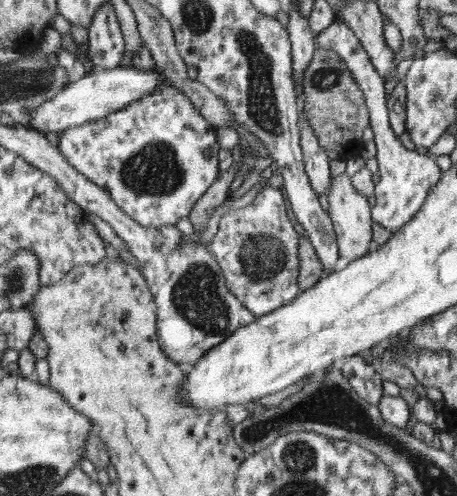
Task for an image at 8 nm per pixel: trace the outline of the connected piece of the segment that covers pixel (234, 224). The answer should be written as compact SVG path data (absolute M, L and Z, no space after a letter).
M270 184L264 185L249 206L226 211L221 216L218 232L213 240L204 245L206 249L210 249L216 255L219 265L223 267L231 293L235 294L235 297L258 317L290 304L300 294L299 277L302 276L302 272L299 270L299 246L298 232L292 228L288 214L286 214L284 196L280 189Z

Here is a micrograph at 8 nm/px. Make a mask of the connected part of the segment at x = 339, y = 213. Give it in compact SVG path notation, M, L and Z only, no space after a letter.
M346 172L335 178L332 177L332 186L328 193L330 203L328 214L332 217L336 234L339 234L342 261L347 264L347 262L366 257L370 251L370 240L372 240L372 218L370 218L370 204L368 204L367 196L359 194L354 184L350 184L350 178L346 176Z

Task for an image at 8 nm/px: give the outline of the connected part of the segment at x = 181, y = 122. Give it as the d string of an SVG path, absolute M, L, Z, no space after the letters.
M166 81L148 96L132 101L115 113L63 130L57 146L80 174L107 190L124 213L140 225L155 230L176 225L180 218L188 216L194 204L218 178L218 140L212 123L200 114L188 95Z

